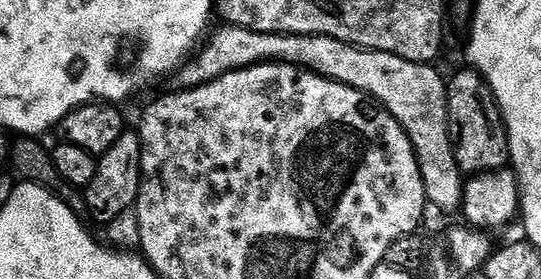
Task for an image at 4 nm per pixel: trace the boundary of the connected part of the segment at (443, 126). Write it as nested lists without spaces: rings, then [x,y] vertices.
[[[225,27],[214,38],[210,46],[198,57],[198,65],[191,67],[182,77],[194,83],[208,82],[224,73],[236,69],[248,69],[251,65],[278,62],[305,66],[309,72],[319,73],[343,85],[353,85],[365,91],[381,108],[402,124],[402,129],[414,148],[414,154],[424,179],[426,200],[431,206],[454,213],[464,205],[464,174],[454,161],[454,144],[450,141],[450,99],[448,85],[433,64],[417,65],[405,61],[395,53],[350,49],[347,42],[336,37],[321,35],[283,35],[281,33],[253,33],[251,29]]]

